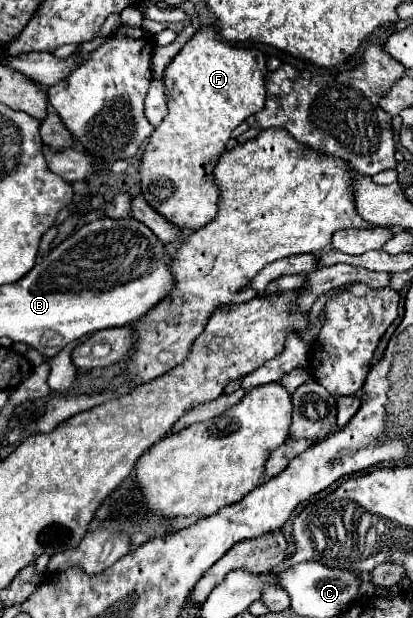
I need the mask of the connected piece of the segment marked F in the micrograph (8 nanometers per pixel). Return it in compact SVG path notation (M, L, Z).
M212 26L200 28L192 40L172 58L172 62L164 70L164 92L168 114L154 128L148 138L148 146L140 158L140 186L146 202L166 220L170 220L178 228L198 230L206 226L218 212L218 186L214 182L214 166L220 154L226 150L226 142L230 140L232 130L242 124L248 116L260 112L266 100L266 58L260 50L246 50L224 44L216 38L216 30Z

